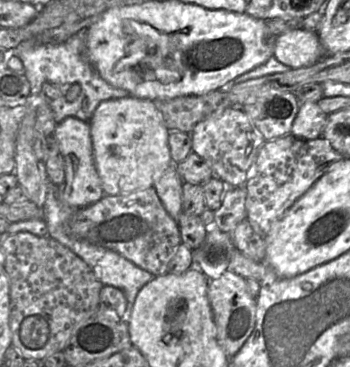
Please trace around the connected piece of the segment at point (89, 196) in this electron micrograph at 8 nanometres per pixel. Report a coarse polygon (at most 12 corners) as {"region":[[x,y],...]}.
{"region":[[66,117],[53,135],[65,161],[62,200],[80,209],[106,194],[89,123]]}

